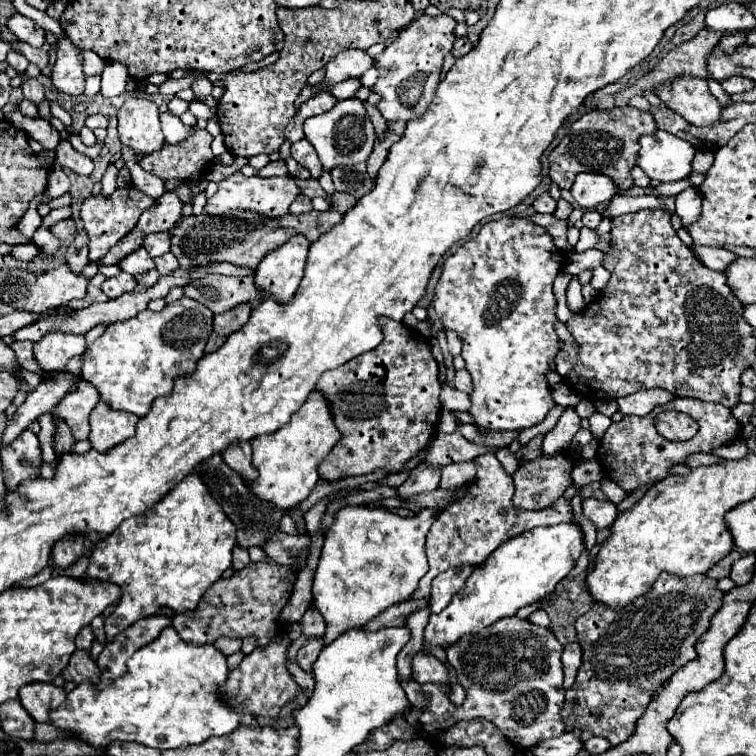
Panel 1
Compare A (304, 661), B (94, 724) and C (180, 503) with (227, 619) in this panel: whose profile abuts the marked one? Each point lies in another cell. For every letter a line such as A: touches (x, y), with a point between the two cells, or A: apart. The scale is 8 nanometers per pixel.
A: apart
B: touches (188, 641)
C: touches (198, 600)

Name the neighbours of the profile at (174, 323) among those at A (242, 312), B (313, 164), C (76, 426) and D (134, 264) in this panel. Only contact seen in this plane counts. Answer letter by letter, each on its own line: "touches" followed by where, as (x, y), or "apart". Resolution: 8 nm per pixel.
A: touches (212, 323)
B: apart
C: touches (94, 387)
D: apart

